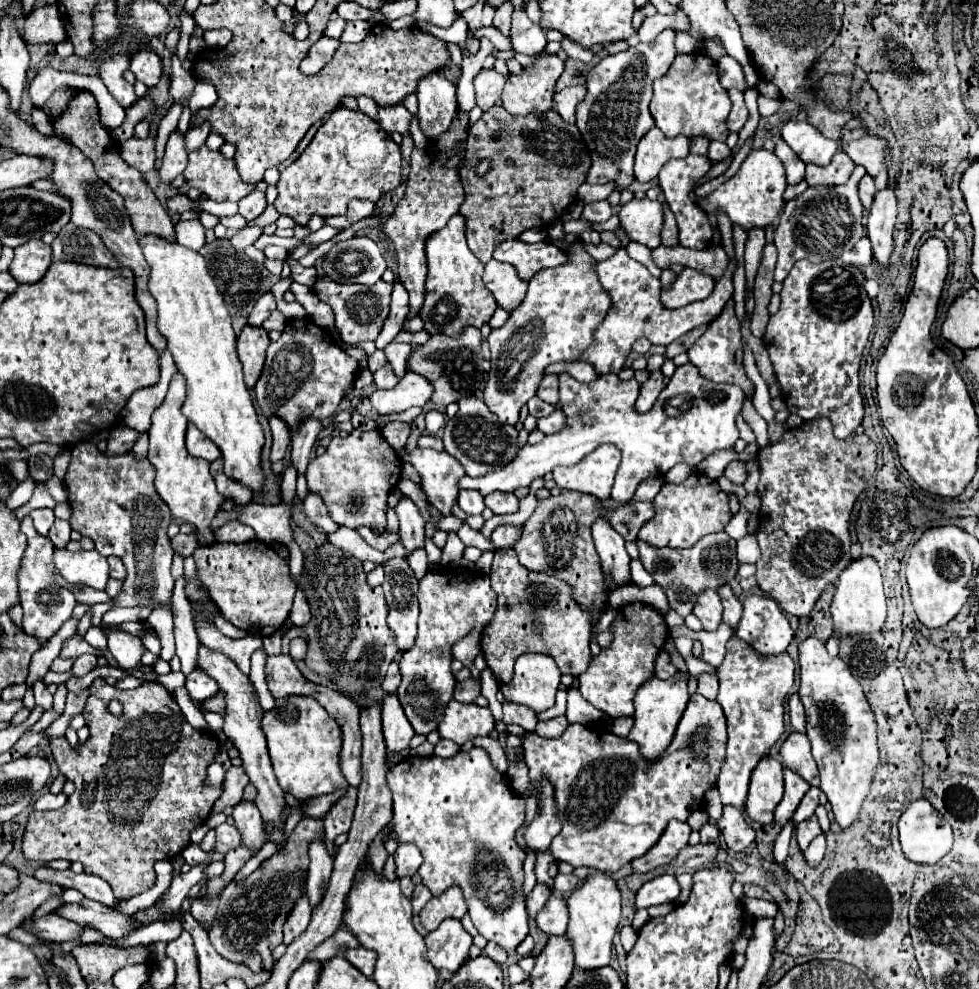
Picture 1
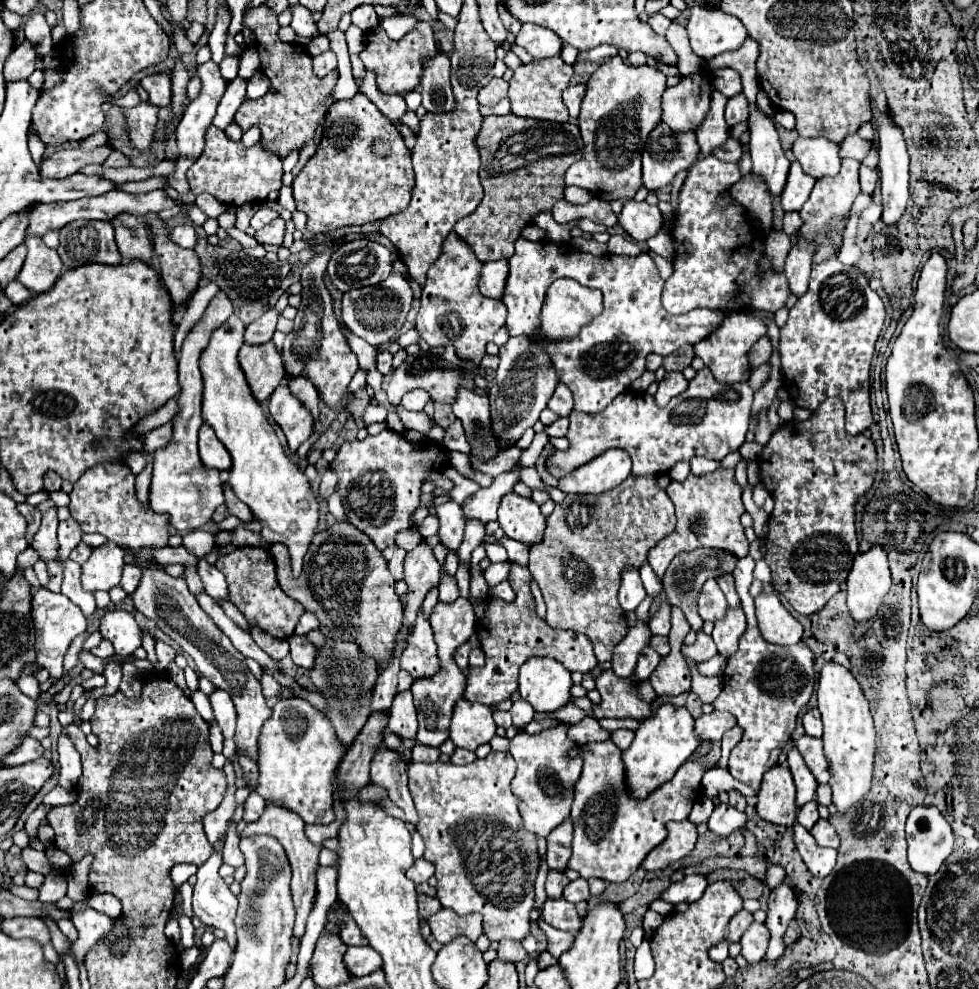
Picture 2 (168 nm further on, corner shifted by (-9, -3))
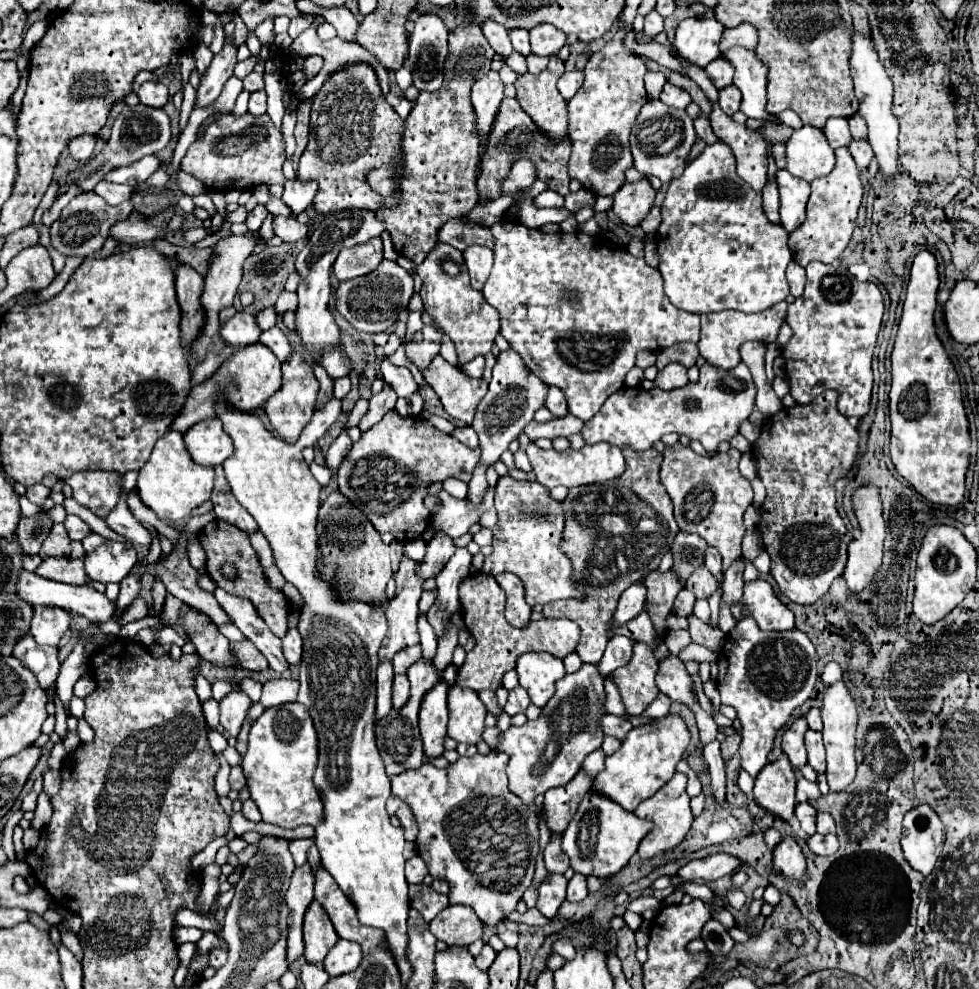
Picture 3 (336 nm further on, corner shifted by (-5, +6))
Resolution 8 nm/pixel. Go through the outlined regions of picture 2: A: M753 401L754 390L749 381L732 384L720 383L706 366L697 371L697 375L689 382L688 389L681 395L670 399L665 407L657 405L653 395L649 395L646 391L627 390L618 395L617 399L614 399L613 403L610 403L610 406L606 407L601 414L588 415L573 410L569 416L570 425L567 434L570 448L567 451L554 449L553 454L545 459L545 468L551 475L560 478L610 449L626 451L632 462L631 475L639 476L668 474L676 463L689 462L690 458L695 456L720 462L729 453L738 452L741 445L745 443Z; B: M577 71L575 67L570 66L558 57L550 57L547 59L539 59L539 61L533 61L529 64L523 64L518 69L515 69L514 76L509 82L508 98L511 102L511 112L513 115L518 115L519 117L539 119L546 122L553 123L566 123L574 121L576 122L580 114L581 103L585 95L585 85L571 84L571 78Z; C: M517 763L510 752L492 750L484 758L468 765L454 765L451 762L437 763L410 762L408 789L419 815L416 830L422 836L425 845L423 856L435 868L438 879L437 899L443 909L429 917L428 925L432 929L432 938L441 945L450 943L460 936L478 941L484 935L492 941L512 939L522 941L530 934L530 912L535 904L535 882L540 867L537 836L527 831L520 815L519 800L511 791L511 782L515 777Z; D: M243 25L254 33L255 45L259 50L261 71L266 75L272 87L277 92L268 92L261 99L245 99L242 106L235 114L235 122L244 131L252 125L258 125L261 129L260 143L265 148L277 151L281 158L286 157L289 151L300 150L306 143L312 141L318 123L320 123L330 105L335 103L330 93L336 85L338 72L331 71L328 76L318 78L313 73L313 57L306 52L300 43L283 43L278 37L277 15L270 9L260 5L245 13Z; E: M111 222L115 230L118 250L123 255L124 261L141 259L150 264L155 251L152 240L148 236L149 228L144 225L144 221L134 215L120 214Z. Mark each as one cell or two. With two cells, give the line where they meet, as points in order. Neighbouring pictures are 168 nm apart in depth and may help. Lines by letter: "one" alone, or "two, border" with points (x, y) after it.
A: one
B: two, border (570, 83), (561, 93), (561, 99), (572, 120)
C: two, border (443, 908), (452, 909), (460, 915), (477, 912), (482, 918), (483, 931)
D: one
E: one

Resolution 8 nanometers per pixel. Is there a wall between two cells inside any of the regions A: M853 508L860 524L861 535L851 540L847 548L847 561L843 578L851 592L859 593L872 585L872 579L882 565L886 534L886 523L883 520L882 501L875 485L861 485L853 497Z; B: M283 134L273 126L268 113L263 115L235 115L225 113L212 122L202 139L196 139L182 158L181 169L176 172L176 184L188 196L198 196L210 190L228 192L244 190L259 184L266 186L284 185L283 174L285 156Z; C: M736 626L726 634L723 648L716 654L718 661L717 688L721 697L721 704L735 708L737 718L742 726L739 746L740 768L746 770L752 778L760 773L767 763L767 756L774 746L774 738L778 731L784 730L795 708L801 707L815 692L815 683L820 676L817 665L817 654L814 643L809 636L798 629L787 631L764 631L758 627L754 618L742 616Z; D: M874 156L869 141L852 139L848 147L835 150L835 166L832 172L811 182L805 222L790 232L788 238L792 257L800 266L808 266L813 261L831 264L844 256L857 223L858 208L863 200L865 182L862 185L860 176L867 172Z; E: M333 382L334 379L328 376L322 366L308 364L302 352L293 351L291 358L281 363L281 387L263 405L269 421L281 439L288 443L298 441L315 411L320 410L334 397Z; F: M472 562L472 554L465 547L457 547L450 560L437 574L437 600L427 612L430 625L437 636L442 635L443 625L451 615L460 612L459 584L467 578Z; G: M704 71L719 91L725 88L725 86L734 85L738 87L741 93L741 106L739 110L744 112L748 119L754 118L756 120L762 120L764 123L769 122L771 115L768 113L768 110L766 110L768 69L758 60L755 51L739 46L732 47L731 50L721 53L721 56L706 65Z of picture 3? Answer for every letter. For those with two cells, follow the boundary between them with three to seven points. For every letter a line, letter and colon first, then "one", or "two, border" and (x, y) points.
A: one
B: two, border (180, 169), (193, 175), (208, 190)
C: one
D: two, border (848, 147), (847, 149), (853, 157), (856, 167), (863, 172)
E: two, border (311, 366), (313, 375), (318, 381), (318, 390), (314, 403), (315, 410)
F: one
G: two, border (721, 56), (725, 57), (733, 66), (733, 84)

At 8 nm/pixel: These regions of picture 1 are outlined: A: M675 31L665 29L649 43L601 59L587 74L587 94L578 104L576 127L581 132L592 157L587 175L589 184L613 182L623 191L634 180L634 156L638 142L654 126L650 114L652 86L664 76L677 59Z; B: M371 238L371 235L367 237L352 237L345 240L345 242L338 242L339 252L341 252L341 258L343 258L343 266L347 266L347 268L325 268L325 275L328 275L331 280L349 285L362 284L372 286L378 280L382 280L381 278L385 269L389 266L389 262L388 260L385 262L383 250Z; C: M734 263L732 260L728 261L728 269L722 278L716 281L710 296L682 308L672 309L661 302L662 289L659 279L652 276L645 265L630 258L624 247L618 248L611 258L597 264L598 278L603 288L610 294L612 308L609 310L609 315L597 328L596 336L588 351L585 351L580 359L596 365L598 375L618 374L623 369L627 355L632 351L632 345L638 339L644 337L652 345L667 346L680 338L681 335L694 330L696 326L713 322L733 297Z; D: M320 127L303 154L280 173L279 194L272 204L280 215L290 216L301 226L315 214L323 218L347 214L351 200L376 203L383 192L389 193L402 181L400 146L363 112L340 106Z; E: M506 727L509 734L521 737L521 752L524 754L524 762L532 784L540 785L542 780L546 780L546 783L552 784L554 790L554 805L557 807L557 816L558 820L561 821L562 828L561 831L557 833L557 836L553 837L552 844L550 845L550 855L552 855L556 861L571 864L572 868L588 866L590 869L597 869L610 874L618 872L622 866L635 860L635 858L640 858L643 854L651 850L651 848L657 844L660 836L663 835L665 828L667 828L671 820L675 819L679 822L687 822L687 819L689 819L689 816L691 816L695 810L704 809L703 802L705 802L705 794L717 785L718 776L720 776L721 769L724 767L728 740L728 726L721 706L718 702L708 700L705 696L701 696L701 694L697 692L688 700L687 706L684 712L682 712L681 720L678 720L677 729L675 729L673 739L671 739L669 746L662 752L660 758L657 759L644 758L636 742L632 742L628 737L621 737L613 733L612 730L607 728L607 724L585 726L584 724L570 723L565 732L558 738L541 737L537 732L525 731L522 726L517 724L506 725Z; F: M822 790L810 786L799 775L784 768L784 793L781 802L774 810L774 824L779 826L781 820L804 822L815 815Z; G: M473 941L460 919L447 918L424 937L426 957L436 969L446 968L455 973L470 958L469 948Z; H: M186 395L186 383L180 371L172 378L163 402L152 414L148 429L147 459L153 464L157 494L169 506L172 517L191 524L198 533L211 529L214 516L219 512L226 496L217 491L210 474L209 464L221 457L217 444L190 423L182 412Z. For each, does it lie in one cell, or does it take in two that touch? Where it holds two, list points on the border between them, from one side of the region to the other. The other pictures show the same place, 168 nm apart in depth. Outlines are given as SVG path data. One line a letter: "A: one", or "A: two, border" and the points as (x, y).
A: one
B: one
C: one
D: one
E: one
F: two, border (812, 787), (800, 799), (796, 810), (792, 814), (792, 818)
G: one
H: two, border (189, 422), (185, 431), (186, 449), (192, 455), (204, 458), (209, 463)

